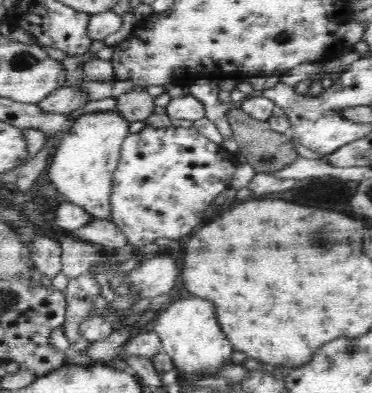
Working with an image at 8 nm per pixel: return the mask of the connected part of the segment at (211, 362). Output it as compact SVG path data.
M197 296L175 300L157 312L151 327L161 338L162 352L172 358L181 373L197 377L219 375L220 369L233 359L235 349L217 321L211 300Z

